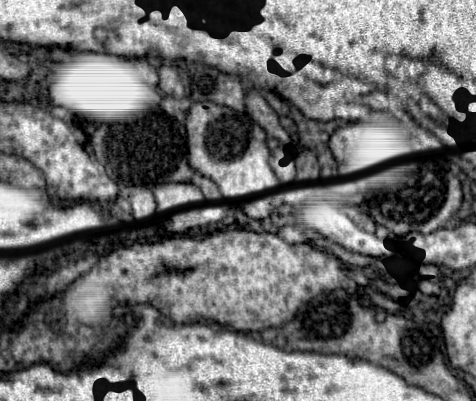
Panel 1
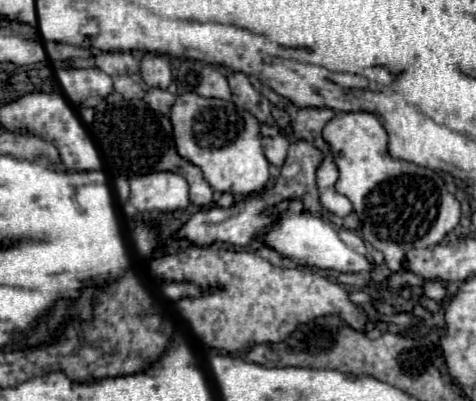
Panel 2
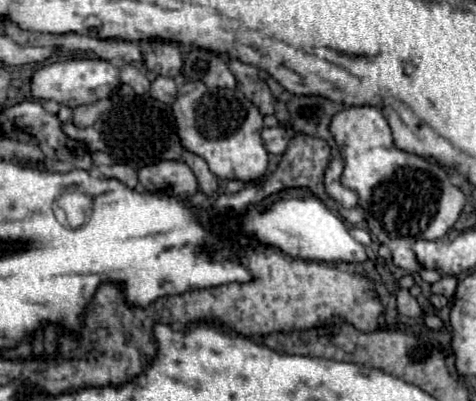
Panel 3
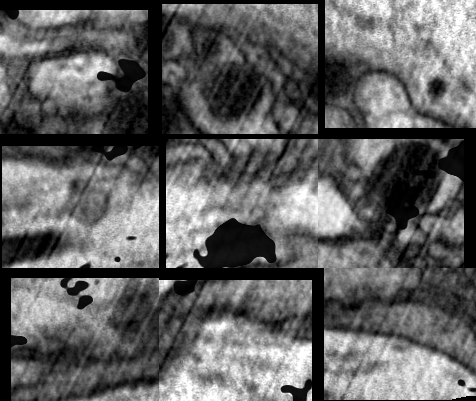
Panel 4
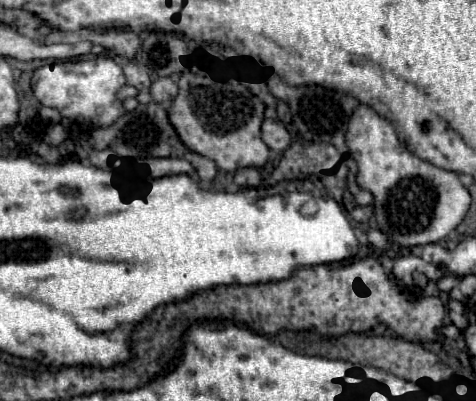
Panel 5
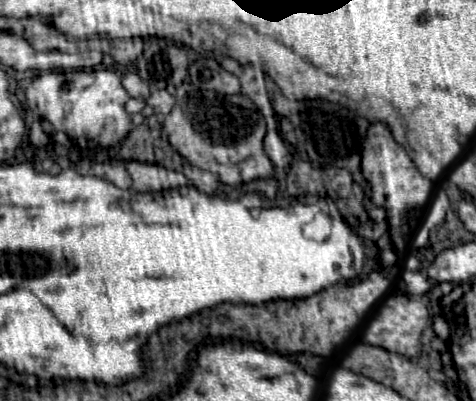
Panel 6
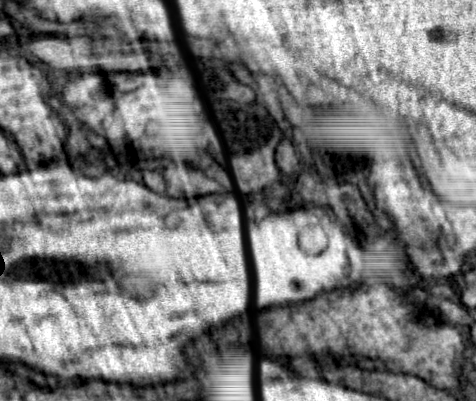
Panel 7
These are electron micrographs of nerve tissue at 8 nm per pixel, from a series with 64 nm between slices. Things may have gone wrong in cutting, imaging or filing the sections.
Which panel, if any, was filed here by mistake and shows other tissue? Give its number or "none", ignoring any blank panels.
none

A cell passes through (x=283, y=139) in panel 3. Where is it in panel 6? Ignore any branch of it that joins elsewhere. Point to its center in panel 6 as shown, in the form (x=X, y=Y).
(x=277, y=149)

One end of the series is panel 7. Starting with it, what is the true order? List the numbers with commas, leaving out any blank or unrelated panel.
7, 6, 5, 4, 3, 2, 1

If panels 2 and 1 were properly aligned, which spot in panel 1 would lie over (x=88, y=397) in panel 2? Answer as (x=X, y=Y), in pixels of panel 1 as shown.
(x=69, y=393)

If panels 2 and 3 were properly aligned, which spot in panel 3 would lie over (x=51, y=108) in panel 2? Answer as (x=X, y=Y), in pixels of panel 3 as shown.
(x=33, y=111)

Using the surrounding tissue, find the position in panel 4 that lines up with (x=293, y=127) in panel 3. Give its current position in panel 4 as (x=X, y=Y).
(x=306, y=106)

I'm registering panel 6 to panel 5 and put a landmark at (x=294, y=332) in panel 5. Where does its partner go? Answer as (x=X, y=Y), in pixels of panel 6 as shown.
(x=311, y=357)

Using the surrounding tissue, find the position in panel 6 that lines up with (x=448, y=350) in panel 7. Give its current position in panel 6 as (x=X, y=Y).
(x=416, y=322)

